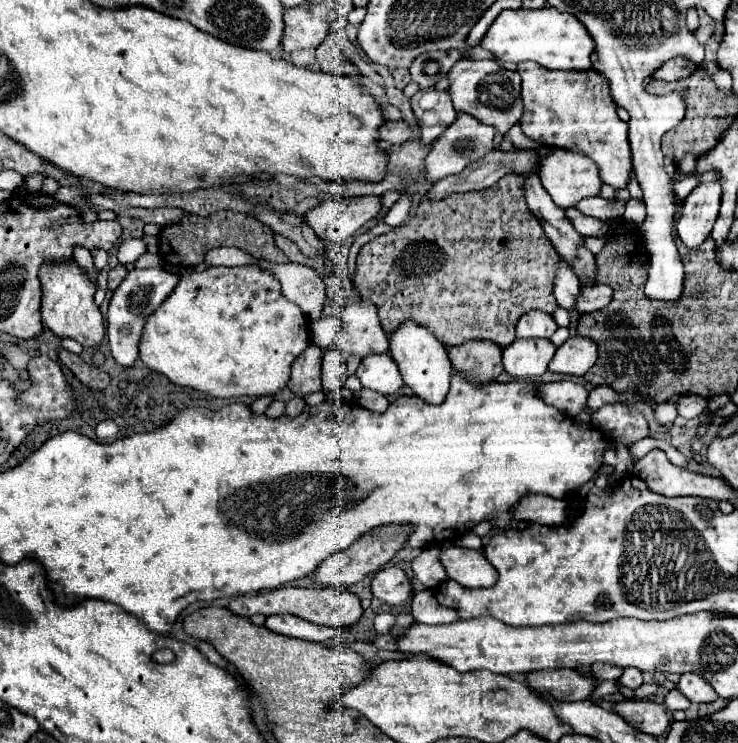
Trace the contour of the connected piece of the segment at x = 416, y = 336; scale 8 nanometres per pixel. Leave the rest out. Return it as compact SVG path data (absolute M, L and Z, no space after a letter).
M404 322L394 334L390 334L390 356L396 360L400 374L404 378L404 384L410 386L418 398L428 400L428 404L444 402L450 390L452 366L450 366L446 348L442 346L442 342L438 342L438 338L430 330L414 322Z

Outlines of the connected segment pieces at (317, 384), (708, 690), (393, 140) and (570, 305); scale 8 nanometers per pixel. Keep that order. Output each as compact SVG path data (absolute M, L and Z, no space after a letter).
M310 344L292 364L292 376L290 376L288 388L298 396L320 392L322 390L320 364L322 364L322 350Z
M682 674L678 682L678 690L684 692L684 696L696 704L714 702L718 698L714 688L702 676L696 676L696 674Z
M404 120L402 122L386 122L380 128L380 138L384 142L388 142L390 146L402 146L404 142L412 140L412 130Z
M560 260L560 266L556 270L556 282L554 282L554 296L558 306L572 312L576 308L578 294L580 294L580 282L576 280L574 272L570 272L566 262Z

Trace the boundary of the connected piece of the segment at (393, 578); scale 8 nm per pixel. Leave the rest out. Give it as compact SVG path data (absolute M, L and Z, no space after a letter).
M386 566L372 578L372 594L390 606L406 608L412 596L412 584L402 568Z

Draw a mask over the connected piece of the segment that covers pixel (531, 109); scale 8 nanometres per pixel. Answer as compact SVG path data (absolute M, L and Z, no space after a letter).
M534 62L518 64L518 74L522 76L524 100L524 116L520 120L522 132L544 146L564 148L592 158L598 164L600 176L606 184L626 188L632 172L628 124L616 114L608 80L596 70L548 70Z

